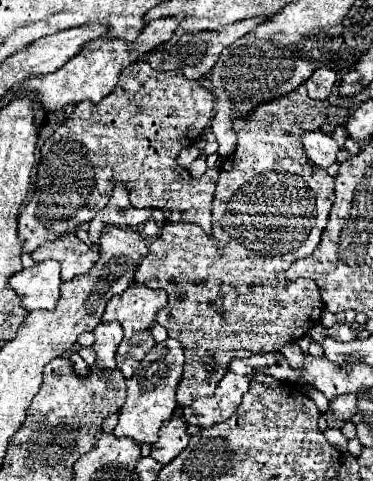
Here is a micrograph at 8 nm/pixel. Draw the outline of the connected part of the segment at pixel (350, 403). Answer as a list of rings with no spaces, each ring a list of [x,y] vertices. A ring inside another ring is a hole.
[[[342,394],[330,402],[330,410],[340,420],[350,420],[356,412],[356,394]]]

